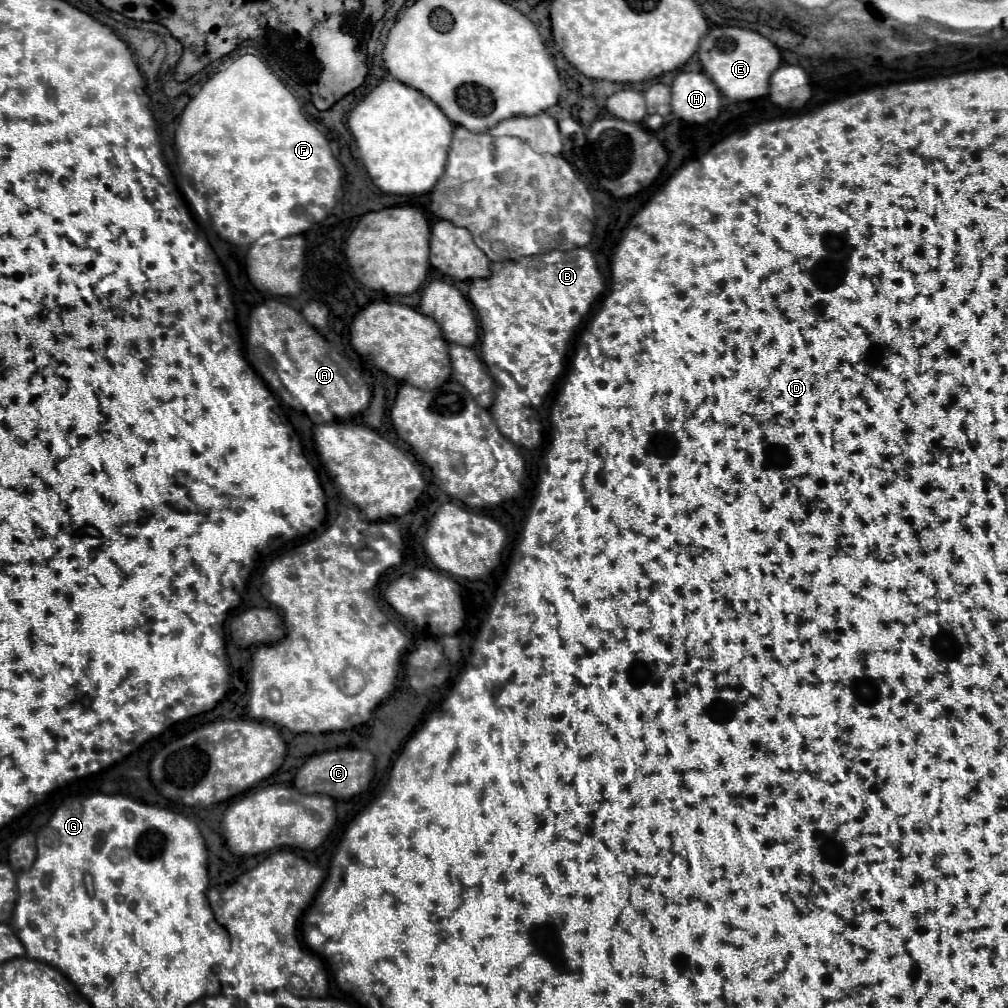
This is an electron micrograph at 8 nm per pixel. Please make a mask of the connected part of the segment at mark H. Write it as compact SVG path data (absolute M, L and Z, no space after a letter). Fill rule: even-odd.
M683 71L671 85L671 111L687 123L707 123L719 115L719 91L715 83L693 71Z

